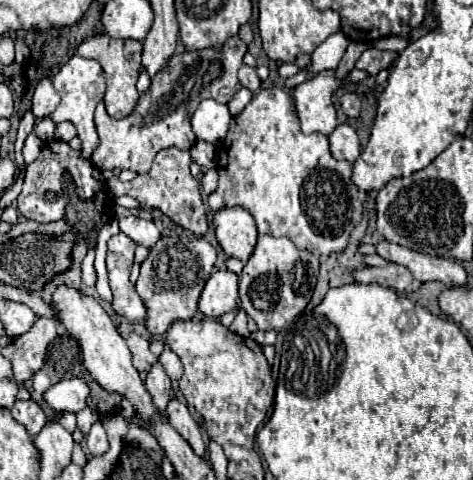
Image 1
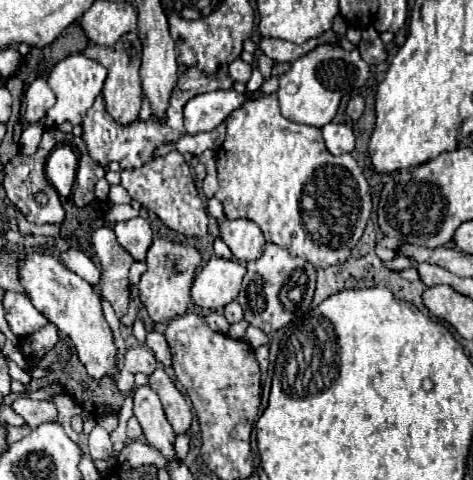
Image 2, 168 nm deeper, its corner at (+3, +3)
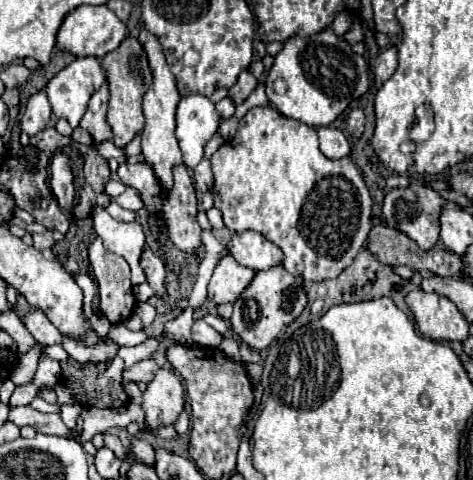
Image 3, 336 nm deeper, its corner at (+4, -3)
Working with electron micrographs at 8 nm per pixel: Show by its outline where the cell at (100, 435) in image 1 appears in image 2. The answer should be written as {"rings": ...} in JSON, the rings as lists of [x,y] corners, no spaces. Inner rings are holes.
{"rings":[[[95,426],[89,434],[89,454],[93,460],[105,460],[111,456],[111,440],[109,432],[105,432],[101,426]]]}

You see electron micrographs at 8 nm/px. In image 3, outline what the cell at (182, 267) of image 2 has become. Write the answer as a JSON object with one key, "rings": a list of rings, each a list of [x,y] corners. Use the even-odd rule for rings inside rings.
{"rings":[[[146,246],[142,250],[142,256],[140,256],[140,266],[142,266],[144,274],[146,274],[148,284],[154,288],[154,292],[158,296],[162,296],[164,294],[164,280],[166,280],[166,264],[164,264],[164,260]]]}

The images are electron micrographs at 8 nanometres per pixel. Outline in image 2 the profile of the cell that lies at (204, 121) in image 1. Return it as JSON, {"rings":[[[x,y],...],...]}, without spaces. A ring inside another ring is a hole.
{"rings":[[[235,90],[209,92],[209,94],[199,94],[191,98],[183,110],[185,130],[189,134],[215,130],[227,118],[227,114],[241,104],[241,98],[245,100],[245,96],[237,94]]]}

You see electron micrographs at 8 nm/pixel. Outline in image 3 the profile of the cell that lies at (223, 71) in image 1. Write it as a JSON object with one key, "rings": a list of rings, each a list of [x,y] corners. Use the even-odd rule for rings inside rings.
{"rings":[[[104,80],[104,86],[100,86],[100,90],[92,94],[86,114],[80,120],[80,126],[90,132],[94,142],[112,140],[112,130],[106,122],[106,90],[108,90],[108,82]]]}

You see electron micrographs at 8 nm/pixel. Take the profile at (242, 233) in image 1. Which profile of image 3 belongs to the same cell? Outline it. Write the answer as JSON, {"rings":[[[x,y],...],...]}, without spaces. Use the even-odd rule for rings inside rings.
{"rings":[[[252,230],[234,234],[232,240],[228,242],[228,248],[238,264],[248,266],[256,272],[278,266],[284,260],[282,250],[274,242],[268,242],[260,232]]]}

